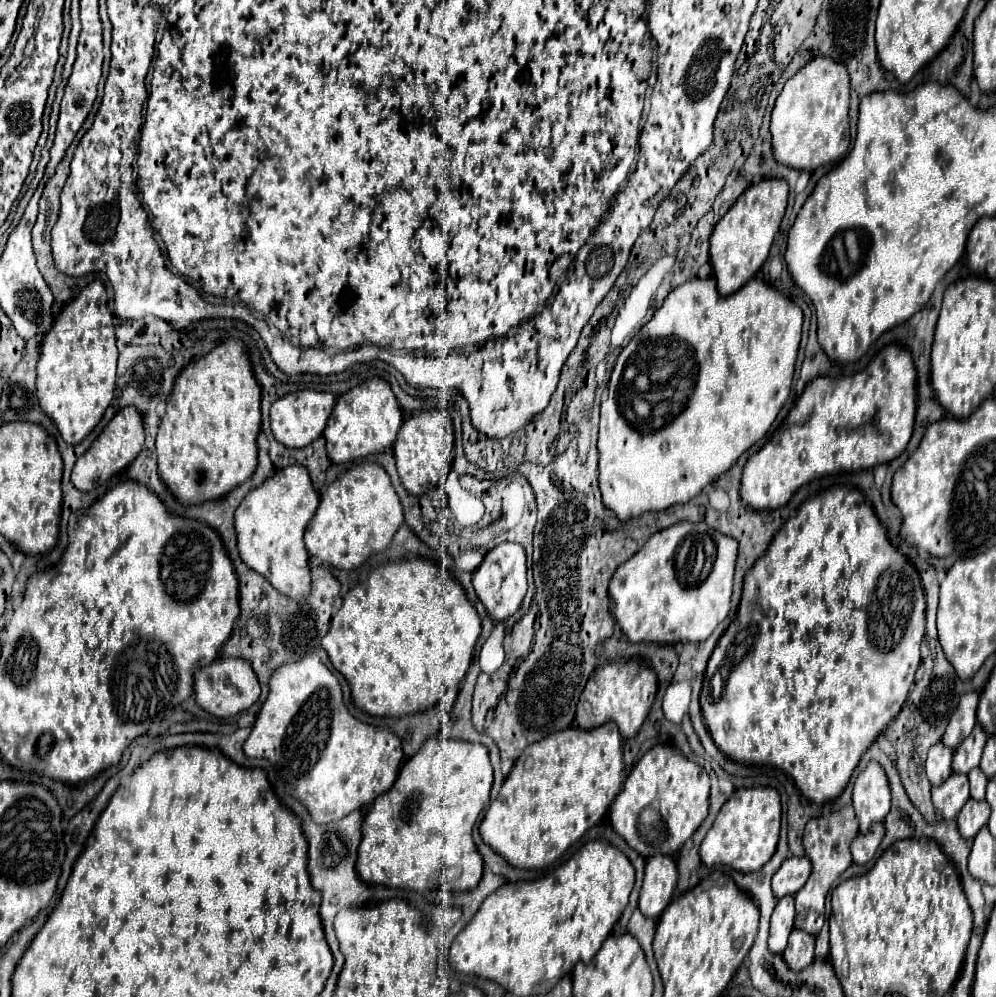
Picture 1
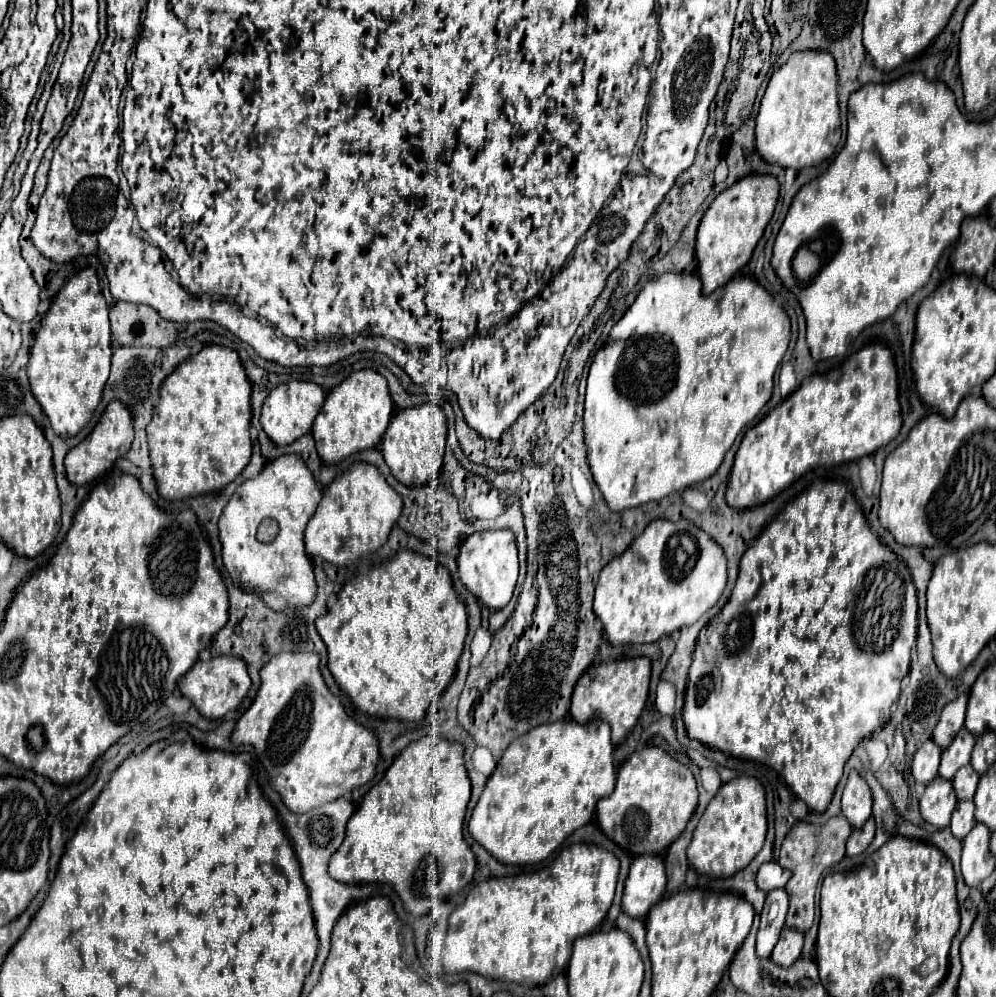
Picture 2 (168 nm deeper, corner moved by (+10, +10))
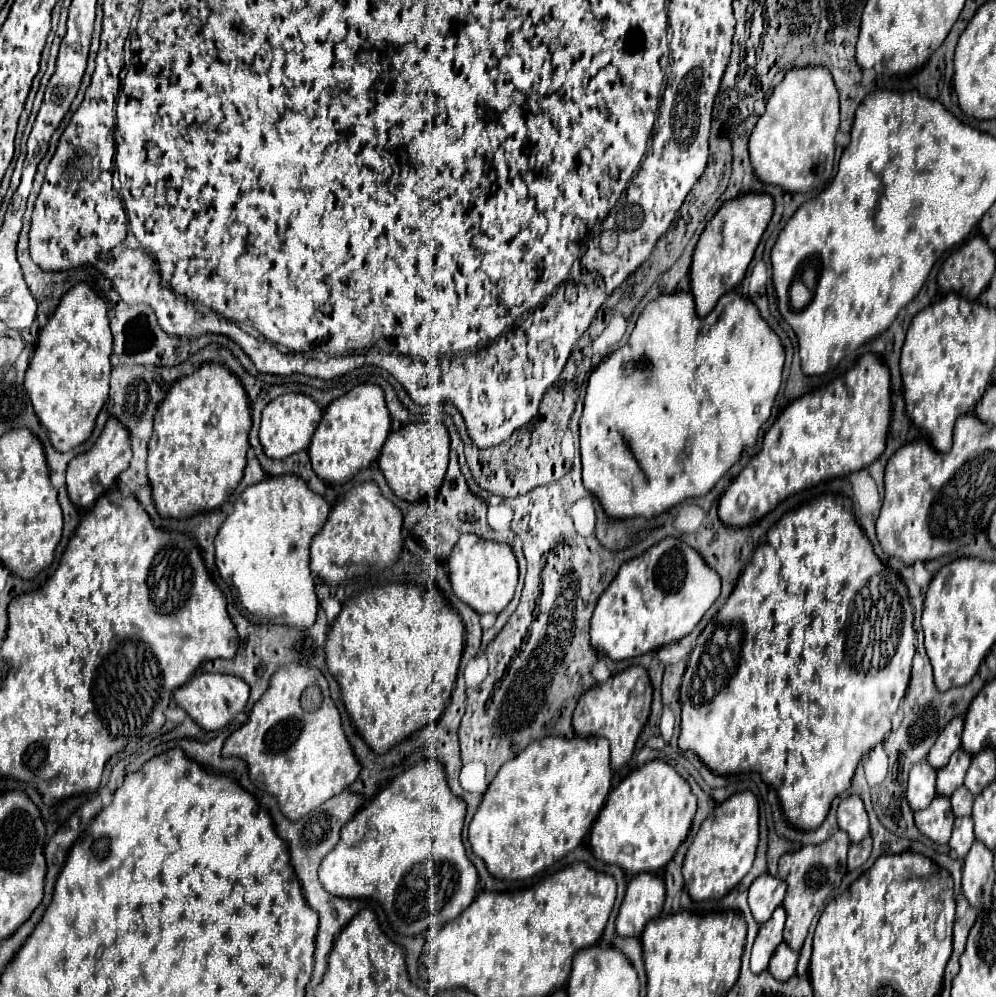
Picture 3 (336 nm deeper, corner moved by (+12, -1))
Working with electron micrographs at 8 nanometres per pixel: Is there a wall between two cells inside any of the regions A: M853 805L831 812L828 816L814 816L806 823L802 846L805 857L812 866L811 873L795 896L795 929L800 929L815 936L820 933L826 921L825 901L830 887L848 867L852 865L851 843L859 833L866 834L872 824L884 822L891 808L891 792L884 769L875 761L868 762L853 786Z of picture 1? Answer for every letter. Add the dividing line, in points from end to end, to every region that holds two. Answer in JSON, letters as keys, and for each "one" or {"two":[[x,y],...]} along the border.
{"A":{"two":[[852,805],[858,821],[859,832]]}}

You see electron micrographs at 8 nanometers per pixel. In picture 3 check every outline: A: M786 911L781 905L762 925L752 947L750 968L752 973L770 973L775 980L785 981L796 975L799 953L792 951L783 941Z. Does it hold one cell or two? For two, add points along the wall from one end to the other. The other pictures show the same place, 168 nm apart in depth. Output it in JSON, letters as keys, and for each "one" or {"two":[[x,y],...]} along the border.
{"A":{"two":[[782,940],[769,957],[766,971]]}}

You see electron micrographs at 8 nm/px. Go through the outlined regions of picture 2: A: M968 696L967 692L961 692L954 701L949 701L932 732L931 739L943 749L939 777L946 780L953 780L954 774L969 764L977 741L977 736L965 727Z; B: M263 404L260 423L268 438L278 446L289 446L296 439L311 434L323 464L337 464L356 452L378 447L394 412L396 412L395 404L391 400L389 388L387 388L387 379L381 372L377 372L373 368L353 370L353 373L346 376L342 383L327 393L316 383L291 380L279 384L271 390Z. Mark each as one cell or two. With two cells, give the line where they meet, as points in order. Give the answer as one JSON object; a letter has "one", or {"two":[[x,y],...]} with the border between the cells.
{"A":{"two":[[964,726],[957,731],[949,744],[943,749]]},"B":{"two":[[326,393],[322,406],[312,421],[311,433]]}}

